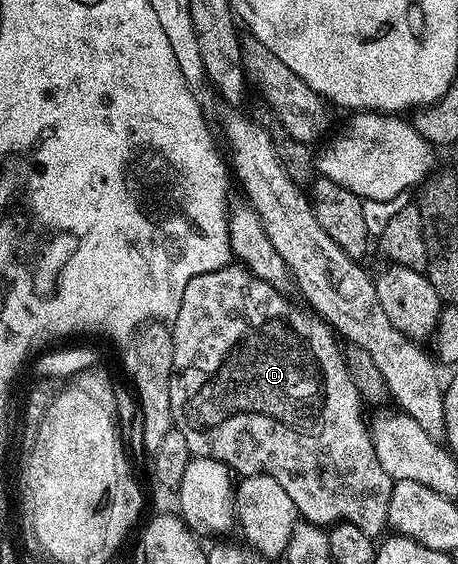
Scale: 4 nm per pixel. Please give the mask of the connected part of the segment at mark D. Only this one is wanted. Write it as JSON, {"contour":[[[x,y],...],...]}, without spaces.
{"contour":[[[236,263],[186,283],[182,307],[170,325],[174,343],[172,424],[182,431],[193,457],[221,461],[236,475],[265,473],[278,479],[286,495],[294,499],[297,514],[311,525],[331,527],[338,521],[349,521],[367,537],[379,538],[389,528],[387,512],[394,482],[374,455],[361,395],[350,379],[333,330],[323,320],[311,321],[292,309],[280,292]]]}

